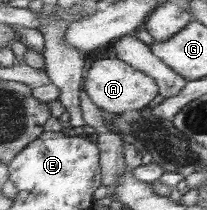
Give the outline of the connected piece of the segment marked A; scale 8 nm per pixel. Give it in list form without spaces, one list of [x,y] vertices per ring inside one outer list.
[[[116,57],[100,59],[92,63],[85,75],[83,85],[94,103],[109,113],[124,113],[148,108],[152,99],[159,93],[159,84],[154,77]]]

